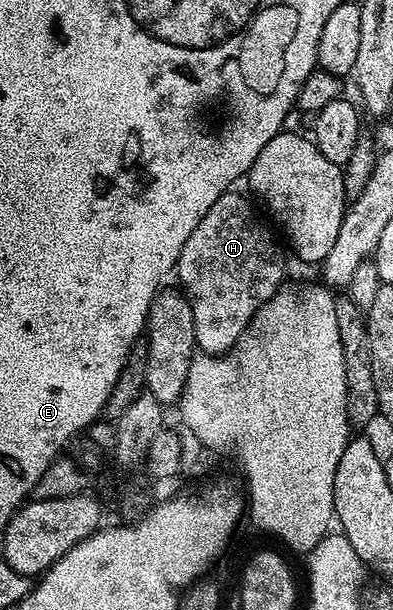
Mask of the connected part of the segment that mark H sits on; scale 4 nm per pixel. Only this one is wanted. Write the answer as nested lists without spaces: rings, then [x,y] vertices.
[[[229,189],[206,209],[206,217],[198,221],[198,229],[182,245],[174,275],[180,278],[179,286],[188,296],[194,313],[197,348],[206,355],[223,355],[235,347],[260,306],[281,290],[284,255],[255,209],[236,189]]]

